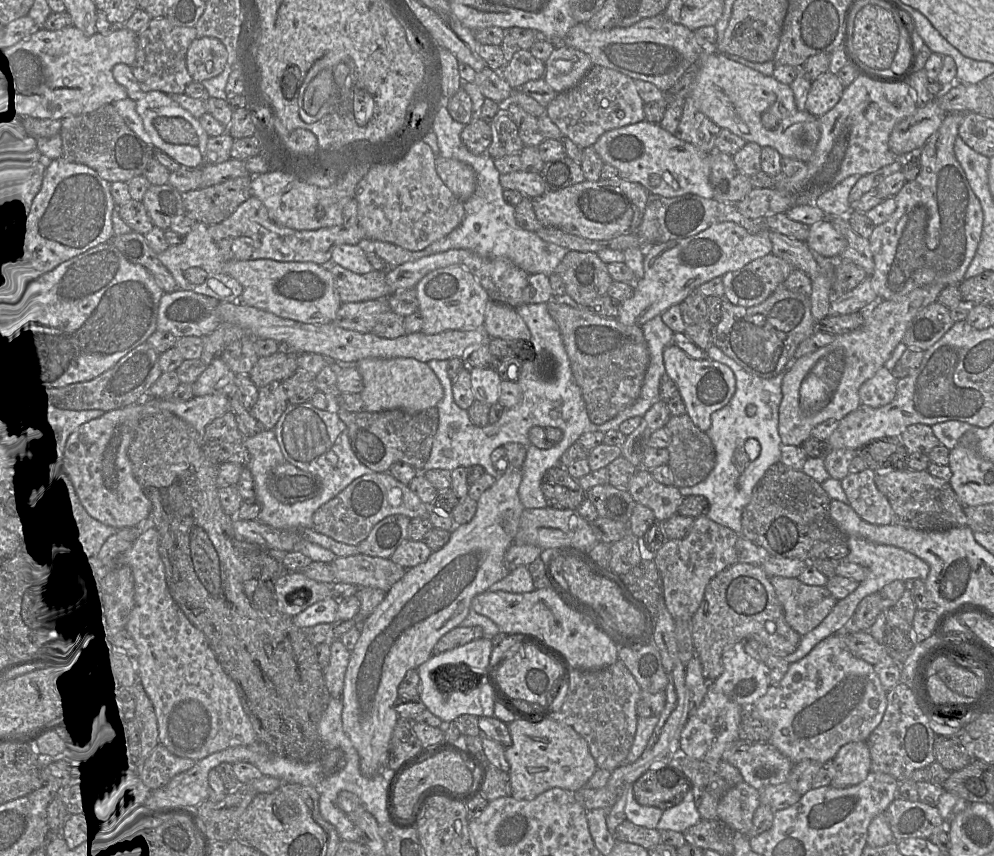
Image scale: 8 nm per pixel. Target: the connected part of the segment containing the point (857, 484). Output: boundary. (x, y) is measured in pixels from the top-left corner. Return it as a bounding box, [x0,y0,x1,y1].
[841,468,893,525]

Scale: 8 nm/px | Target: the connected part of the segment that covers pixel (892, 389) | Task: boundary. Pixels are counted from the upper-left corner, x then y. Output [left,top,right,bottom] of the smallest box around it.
[859,366,898,408]

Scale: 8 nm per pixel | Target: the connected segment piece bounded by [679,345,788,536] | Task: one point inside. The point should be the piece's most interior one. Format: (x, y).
(746, 446)

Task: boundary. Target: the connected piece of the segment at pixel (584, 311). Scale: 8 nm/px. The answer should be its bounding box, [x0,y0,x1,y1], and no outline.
[547,299,650,424]

